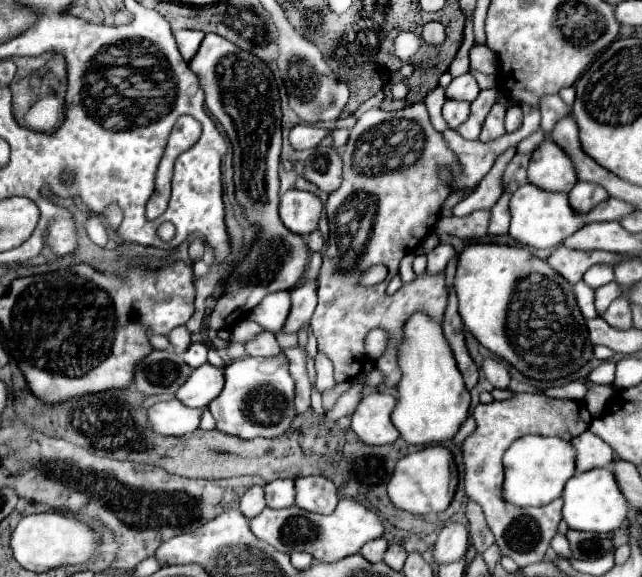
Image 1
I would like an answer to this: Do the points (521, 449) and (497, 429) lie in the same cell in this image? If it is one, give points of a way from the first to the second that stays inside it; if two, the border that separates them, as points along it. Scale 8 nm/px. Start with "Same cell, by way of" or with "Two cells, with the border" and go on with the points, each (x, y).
Two cells, with the border (558, 499), (542, 507), (519, 507), (505, 501), (503, 497), (504, 465), (502, 458), (507, 449), (517, 439), (527, 435), (562, 436), (571, 441)

